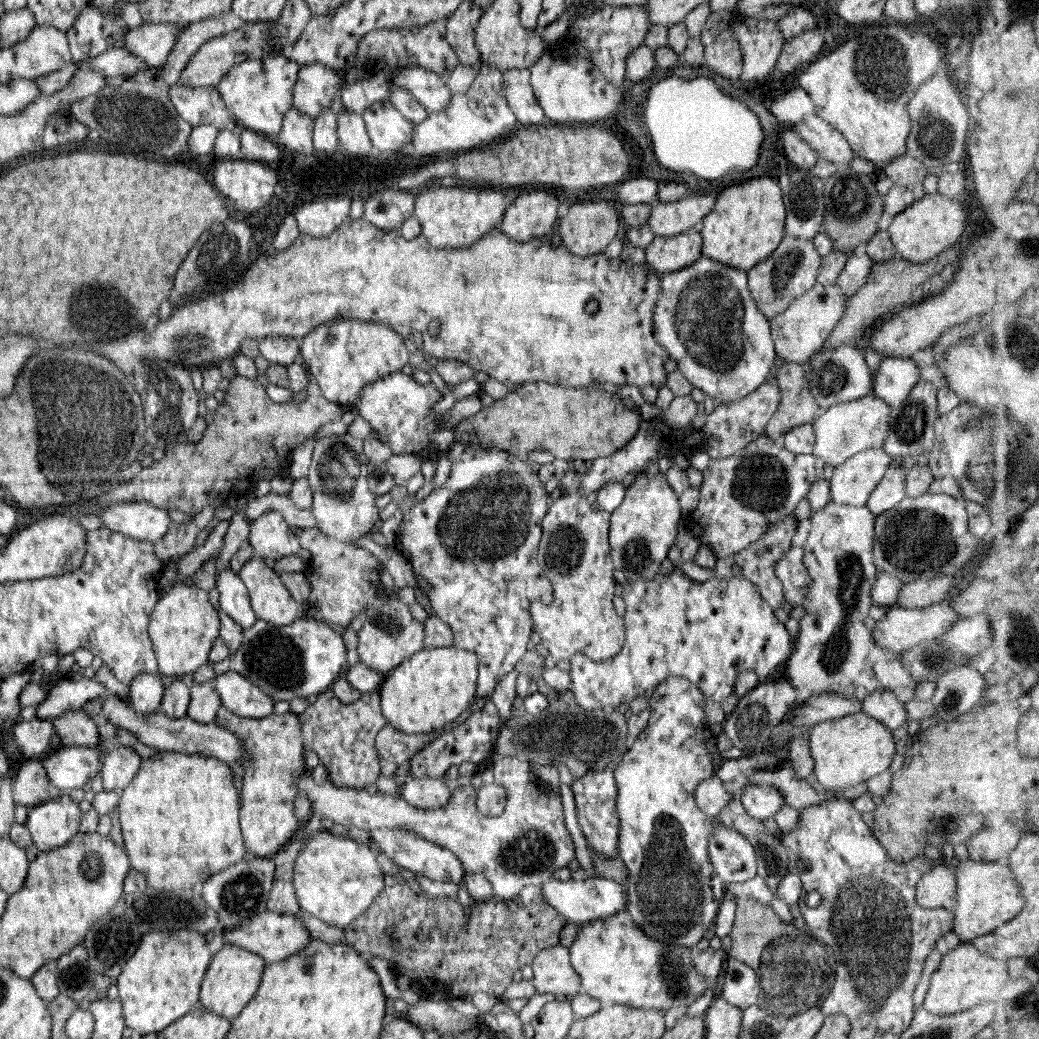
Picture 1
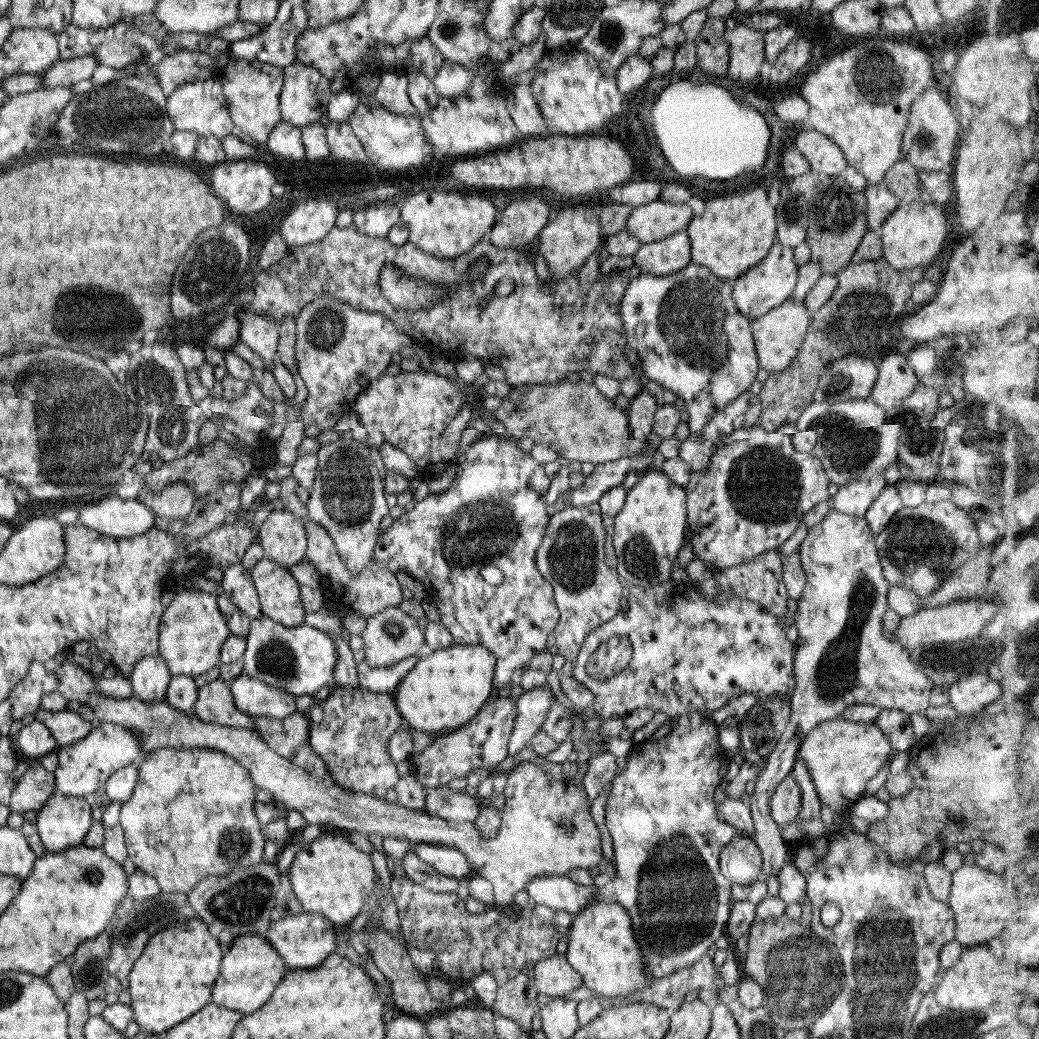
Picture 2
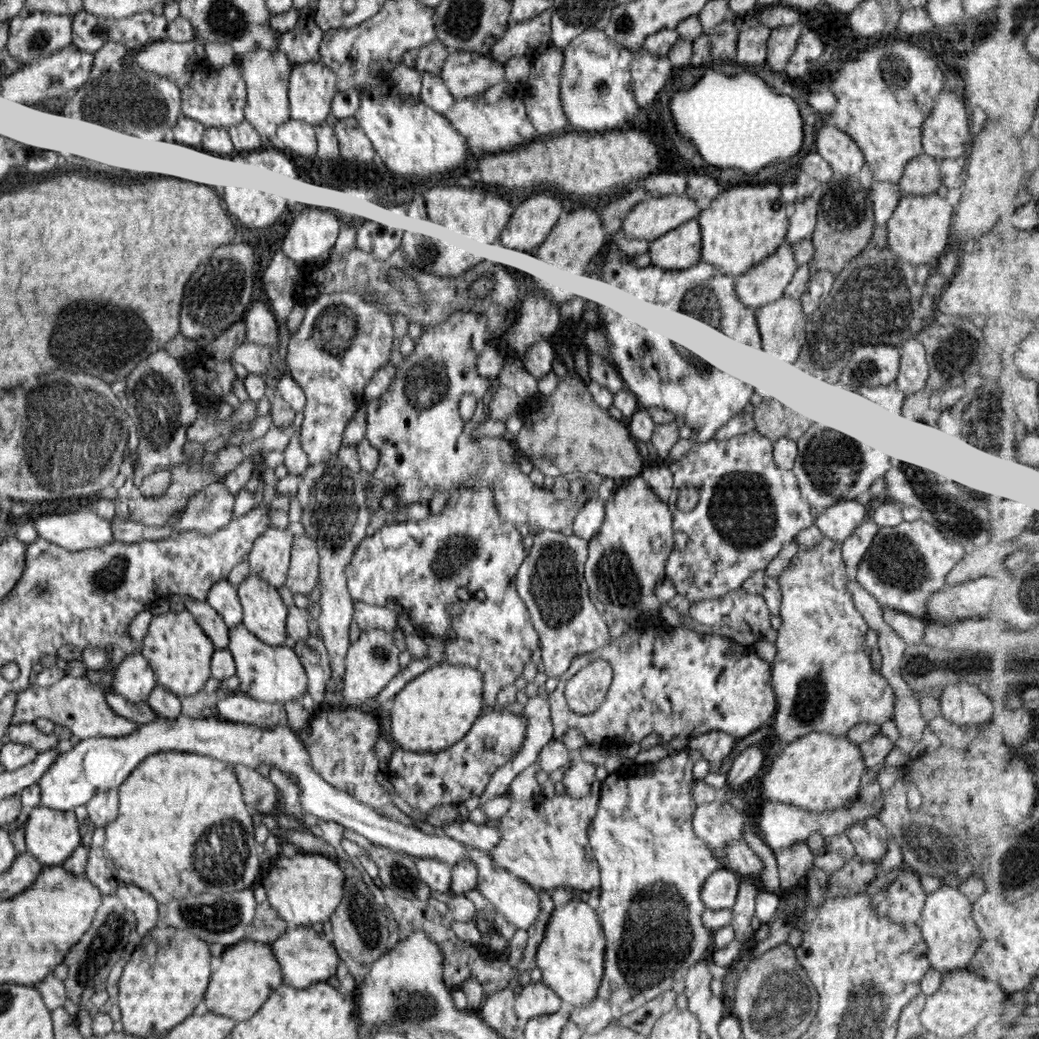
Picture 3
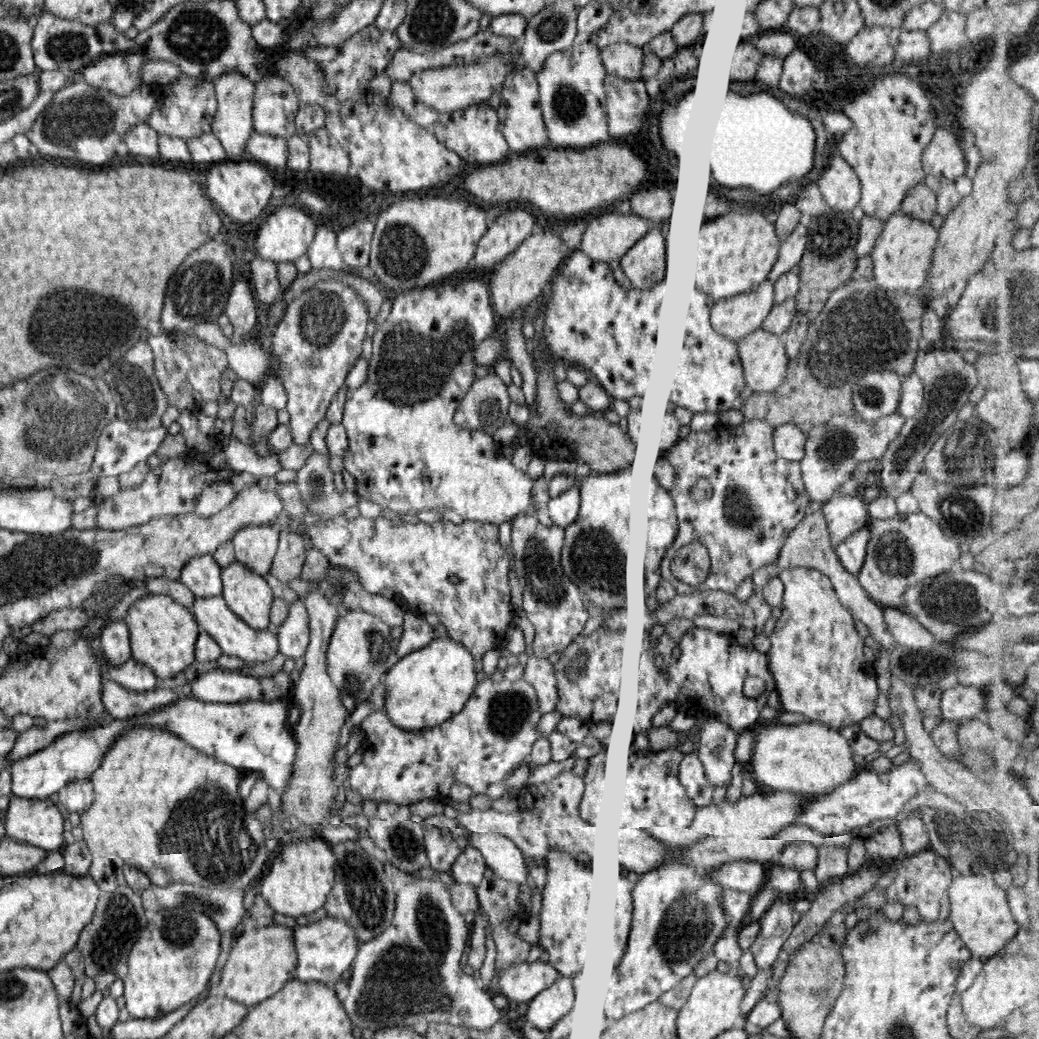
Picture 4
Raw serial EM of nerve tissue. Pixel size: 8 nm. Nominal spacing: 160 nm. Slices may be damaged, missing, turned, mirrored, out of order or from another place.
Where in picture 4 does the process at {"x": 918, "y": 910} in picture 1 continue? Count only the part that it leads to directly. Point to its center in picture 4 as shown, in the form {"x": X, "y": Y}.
{"x": 889, "y": 1032}

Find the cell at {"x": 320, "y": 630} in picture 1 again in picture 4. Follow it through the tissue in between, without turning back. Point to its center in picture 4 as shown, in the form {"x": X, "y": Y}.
{"x": 256, "y": 648}

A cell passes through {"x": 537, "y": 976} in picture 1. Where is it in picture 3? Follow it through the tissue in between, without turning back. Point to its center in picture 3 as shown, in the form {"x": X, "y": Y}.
{"x": 536, "y": 999}

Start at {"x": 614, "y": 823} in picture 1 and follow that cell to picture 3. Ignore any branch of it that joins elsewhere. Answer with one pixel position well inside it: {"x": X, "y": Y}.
{"x": 579, "y": 780}

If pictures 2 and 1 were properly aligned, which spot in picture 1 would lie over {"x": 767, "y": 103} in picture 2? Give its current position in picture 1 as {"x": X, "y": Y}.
{"x": 776, "y": 103}

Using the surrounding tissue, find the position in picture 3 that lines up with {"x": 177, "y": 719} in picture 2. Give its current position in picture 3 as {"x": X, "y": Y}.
{"x": 162, "y": 735}

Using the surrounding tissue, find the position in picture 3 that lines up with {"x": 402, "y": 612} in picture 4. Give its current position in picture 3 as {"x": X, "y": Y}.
{"x": 414, "y": 633}

